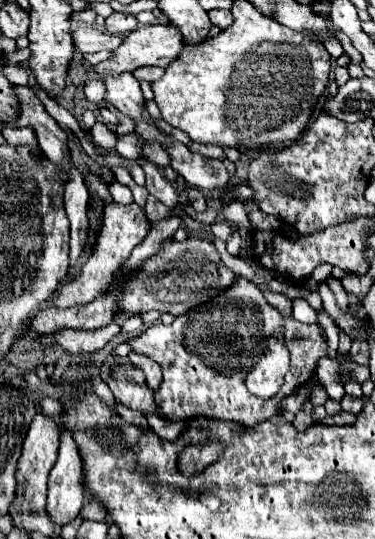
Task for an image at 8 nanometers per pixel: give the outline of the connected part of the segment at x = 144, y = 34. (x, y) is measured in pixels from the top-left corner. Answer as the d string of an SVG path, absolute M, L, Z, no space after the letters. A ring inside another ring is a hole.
M142 25L138 29L134 29L118 49L114 49L110 53L110 57L98 65L94 65L96 75L112 75L118 77L124 71L134 71L138 67L148 67L148 65L156 65L156 67L168 67L178 53L184 49L184 41L180 37L180 33L172 27L172 25Z

